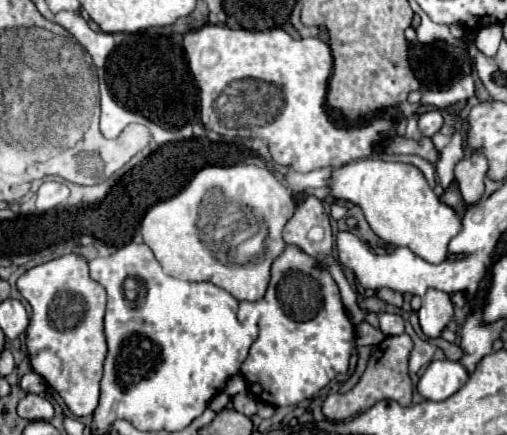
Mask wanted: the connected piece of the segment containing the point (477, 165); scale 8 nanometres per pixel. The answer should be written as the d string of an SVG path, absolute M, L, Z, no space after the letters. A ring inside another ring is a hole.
M473 151L455 165L455 181L467 205L477 203L483 193L483 179L487 173L487 159L481 151Z

